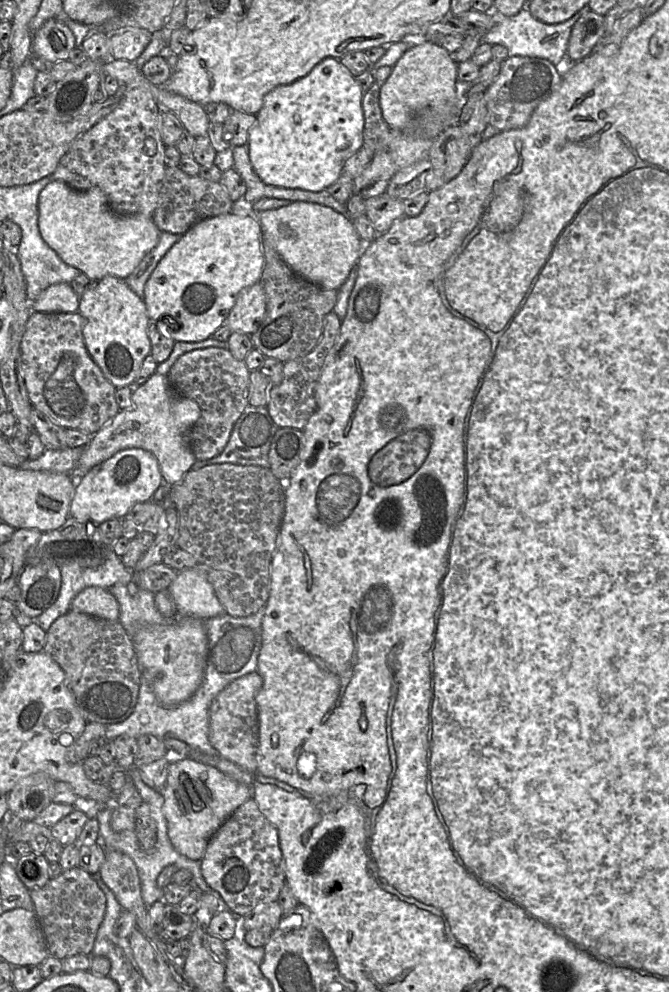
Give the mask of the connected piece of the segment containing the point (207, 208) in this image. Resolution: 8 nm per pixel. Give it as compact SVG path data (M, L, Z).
M178 166L166 167L158 205L152 218L161 232L182 235L202 220L231 213L233 202L219 182L206 180L199 175L190 176Z

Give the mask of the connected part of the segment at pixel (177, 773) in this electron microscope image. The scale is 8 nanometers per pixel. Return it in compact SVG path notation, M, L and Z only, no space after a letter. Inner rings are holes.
M171 758L163 796L163 814L171 844L182 856L201 862L211 837L239 806L252 798L252 786L243 785L217 768L191 758Z

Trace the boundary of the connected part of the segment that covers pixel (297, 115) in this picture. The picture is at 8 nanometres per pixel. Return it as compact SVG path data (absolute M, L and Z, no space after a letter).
M333 57L323 59L296 81L268 92L248 135L249 158L261 180L283 188L327 190L343 173L344 162L363 146L363 94L356 77Z

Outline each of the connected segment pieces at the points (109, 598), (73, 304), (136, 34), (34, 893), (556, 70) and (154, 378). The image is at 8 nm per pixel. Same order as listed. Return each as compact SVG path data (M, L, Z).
M87 587L72 600L70 610L85 613L108 621L118 621L119 604L108 590L101 587Z
M55 283L44 289L33 302L32 311L72 313L79 309L79 297L69 283Z
M126 28L109 35L109 43L113 59L134 61L142 54L152 33L143 28Z
M80 867L63 871L43 887L29 890L39 926L46 943L48 957L60 961L92 953L98 929L104 919L106 897L97 882Z
M508 56L501 63L501 70L485 91L488 124L500 132L524 127L534 110L561 84L563 67L539 57Z
M154 373L142 385L133 386L130 407L120 410L108 424L91 437L70 477L82 478L93 467L117 452L140 448L156 457L163 483L173 485L192 470L193 464L197 461L188 446L188 431L199 419L200 414L201 410L196 401L179 397L171 390L167 375Z

